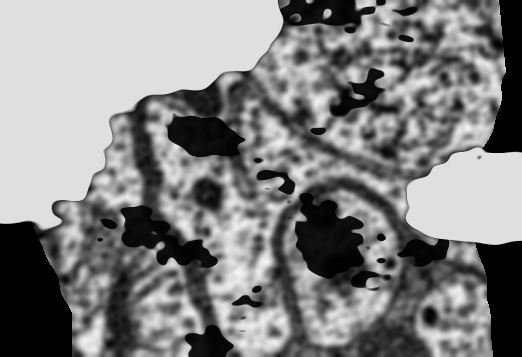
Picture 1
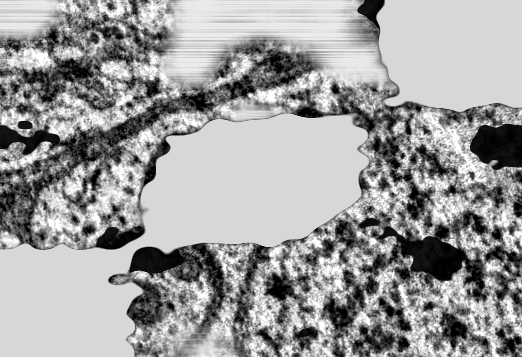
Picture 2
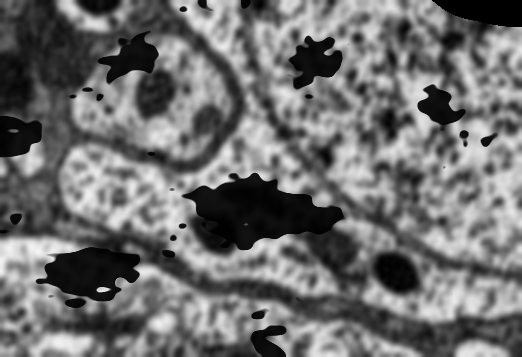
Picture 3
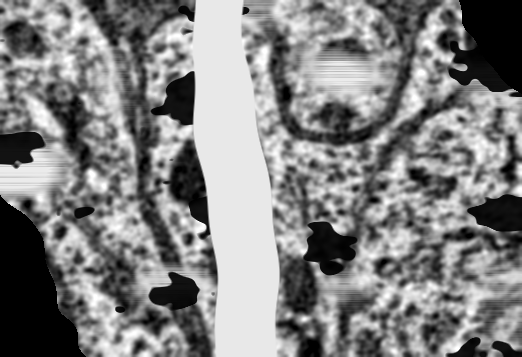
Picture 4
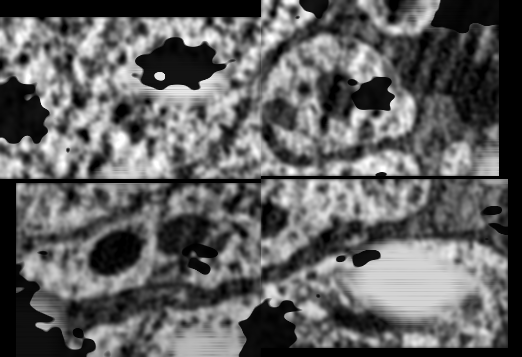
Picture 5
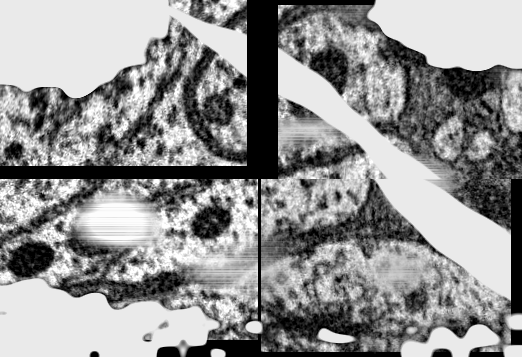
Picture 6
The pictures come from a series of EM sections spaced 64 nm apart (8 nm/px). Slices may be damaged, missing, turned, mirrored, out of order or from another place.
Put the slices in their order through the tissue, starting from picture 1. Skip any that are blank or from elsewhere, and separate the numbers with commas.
1, 6, 5, 3, 4, 2

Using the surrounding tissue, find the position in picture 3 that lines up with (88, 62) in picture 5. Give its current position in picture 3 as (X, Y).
(429, 73)

